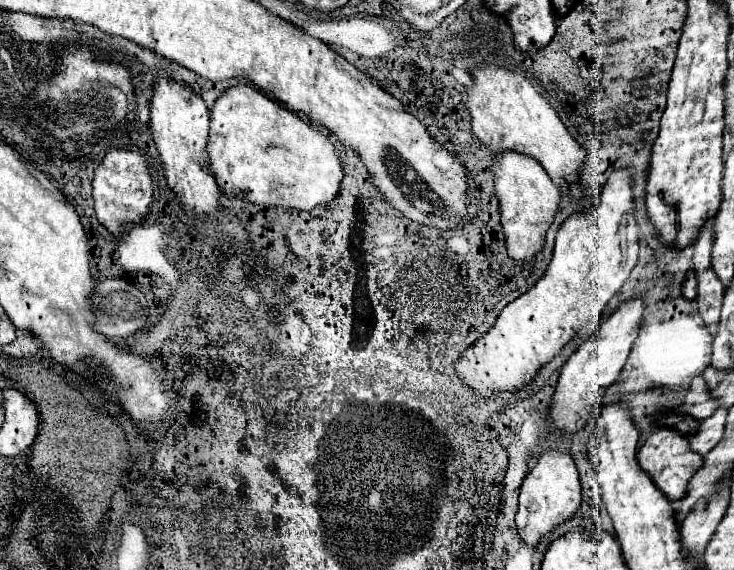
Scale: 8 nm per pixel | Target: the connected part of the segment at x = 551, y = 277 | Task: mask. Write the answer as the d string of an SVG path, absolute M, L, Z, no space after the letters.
M625 166L611 172L607 184L601 190L597 206L593 206L587 212L585 210L575 212L561 224L547 272L525 294L521 294L517 300L513 300L501 310L495 326L485 334L485 338L481 338L469 350L463 352L463 356L455 362L459 378L481 396L491 396L497 390L499 392L515 390L521 384L531 382L539 372L539 368L547 364L551 358L555 358L559 350L577 334L577 330L589 322L591 316L603 314L611 296L629 278L629 272L637 262L637 254L639 254L639 224L635 218L633 170Z

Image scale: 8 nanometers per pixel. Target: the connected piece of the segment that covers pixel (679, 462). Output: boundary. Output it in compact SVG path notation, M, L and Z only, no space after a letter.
M657 428L647 440L645 444L637 450L637 462L639 466L649 474L649 478L653 480L653 484L673 502L679 500L681 496L685 496L687 490L687 482L689 478L703 466L703 458L699 454L693 454L693 450L689 450L689 442L685 442L685 436L675 430L675 428Z

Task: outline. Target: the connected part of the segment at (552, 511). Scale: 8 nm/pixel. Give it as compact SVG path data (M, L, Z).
M547 448L529 468L519 490L519 512L515 518L521 538L535 546L543 534L549 534L559 522L571 518L581 504L581 486L575 462L569 452Z

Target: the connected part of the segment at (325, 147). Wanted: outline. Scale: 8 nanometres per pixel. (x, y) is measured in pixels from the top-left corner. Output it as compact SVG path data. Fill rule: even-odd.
M235 84L215 100L209 130L209 164L229 196L261 206L311 210L339 192L343 160L327 134L249 84Z

